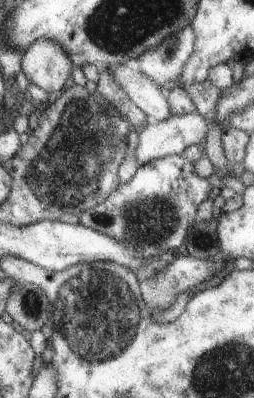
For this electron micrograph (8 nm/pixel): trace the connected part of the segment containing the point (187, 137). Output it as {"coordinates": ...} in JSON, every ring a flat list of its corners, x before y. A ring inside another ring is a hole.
{"coordinates":[[196,113,170,116,162,122,148,121,137,131,135,163,140,167,165,155,179,155,188,146,199,144,207,128,209,122]]}

